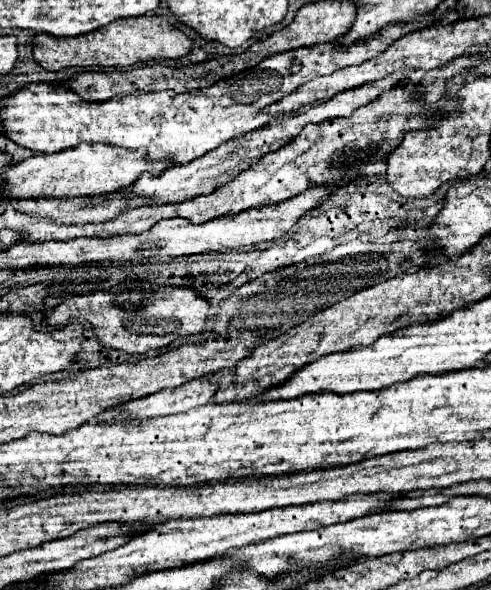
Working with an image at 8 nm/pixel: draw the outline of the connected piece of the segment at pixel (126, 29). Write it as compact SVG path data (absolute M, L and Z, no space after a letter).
M140 16L112 22L100 30L72 36L56 38L46 33L34 36L34 58L44 70L62 70L68 66L116 66L126 68L138 62L162 60L162 58L182 58L194 48L194 40L188 38L180 28L172 26L164 16Z

